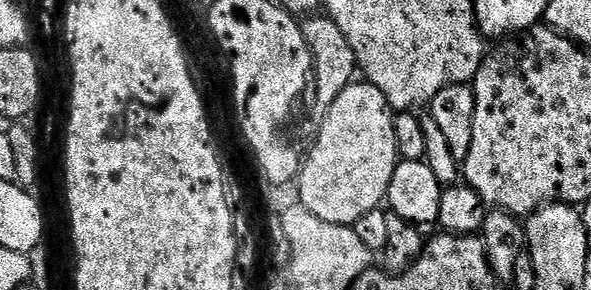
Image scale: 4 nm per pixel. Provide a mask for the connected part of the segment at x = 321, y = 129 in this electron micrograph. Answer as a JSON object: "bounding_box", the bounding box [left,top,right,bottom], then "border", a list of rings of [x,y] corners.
{"bounding_box":[299,79,398,226],"border":[[[360,79],[346,87],[326,119],[315,130],[316,142],[300,166],[299,204],[326,223],[355,226],[362,215],[381,208],[388,196],[398,154],[394,139],[394,110],[378,87]]]}

